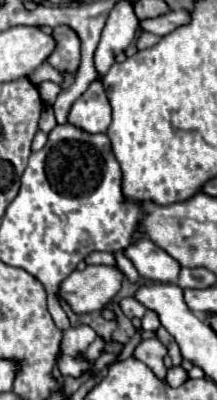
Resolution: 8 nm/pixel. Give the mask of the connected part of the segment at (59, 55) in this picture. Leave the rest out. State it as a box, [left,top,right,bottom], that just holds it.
[48,25,80,71]

